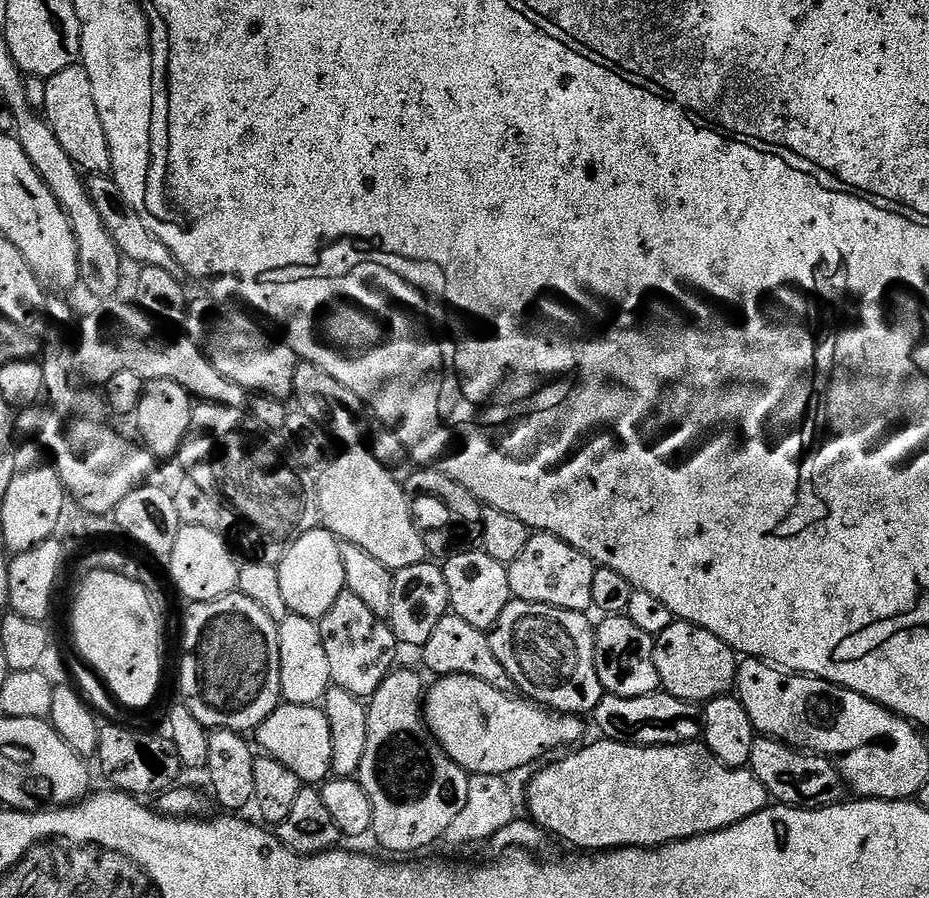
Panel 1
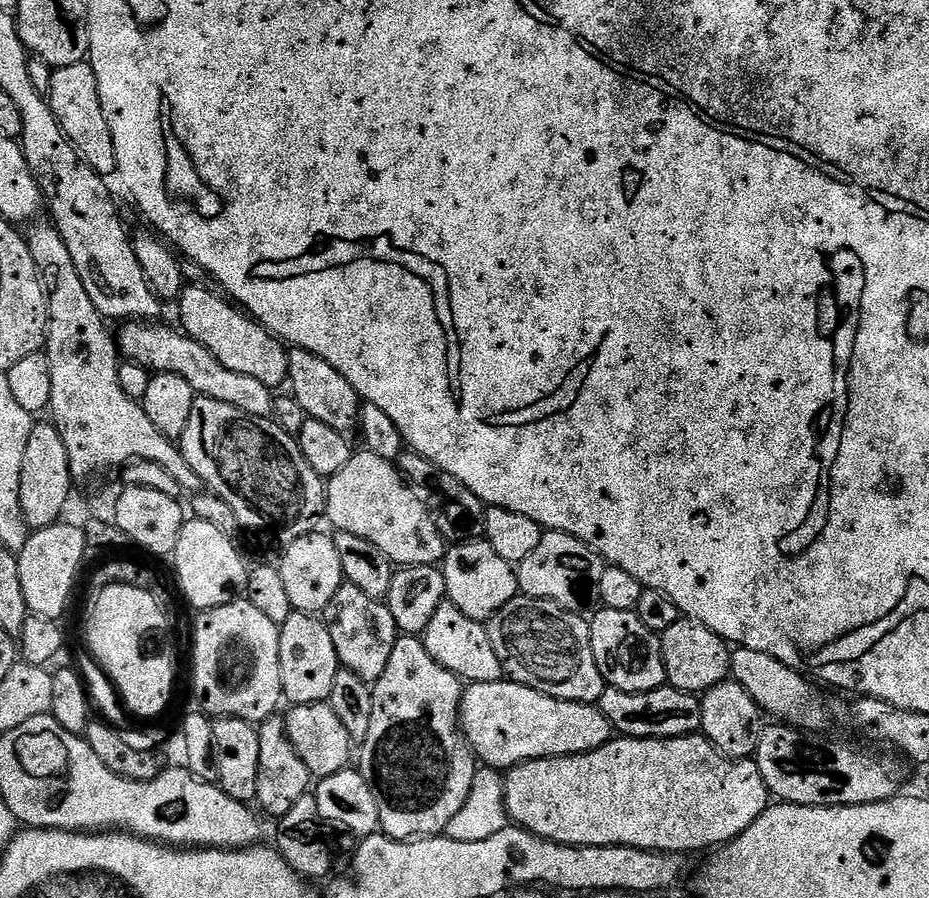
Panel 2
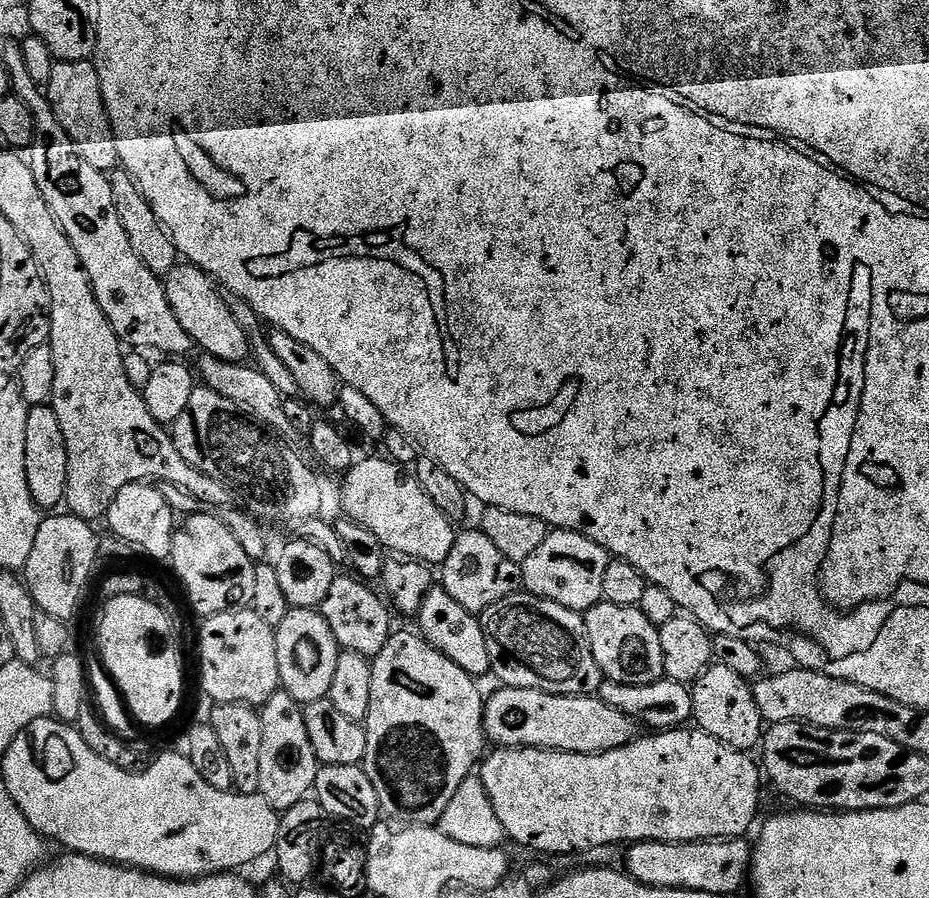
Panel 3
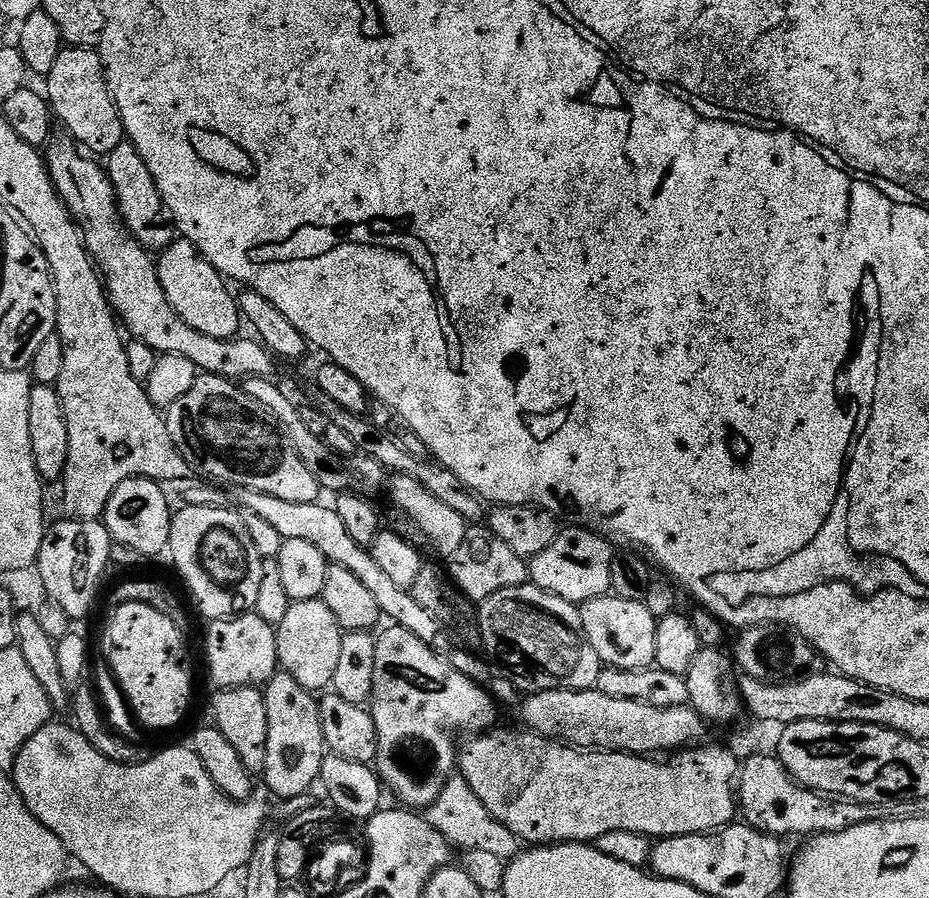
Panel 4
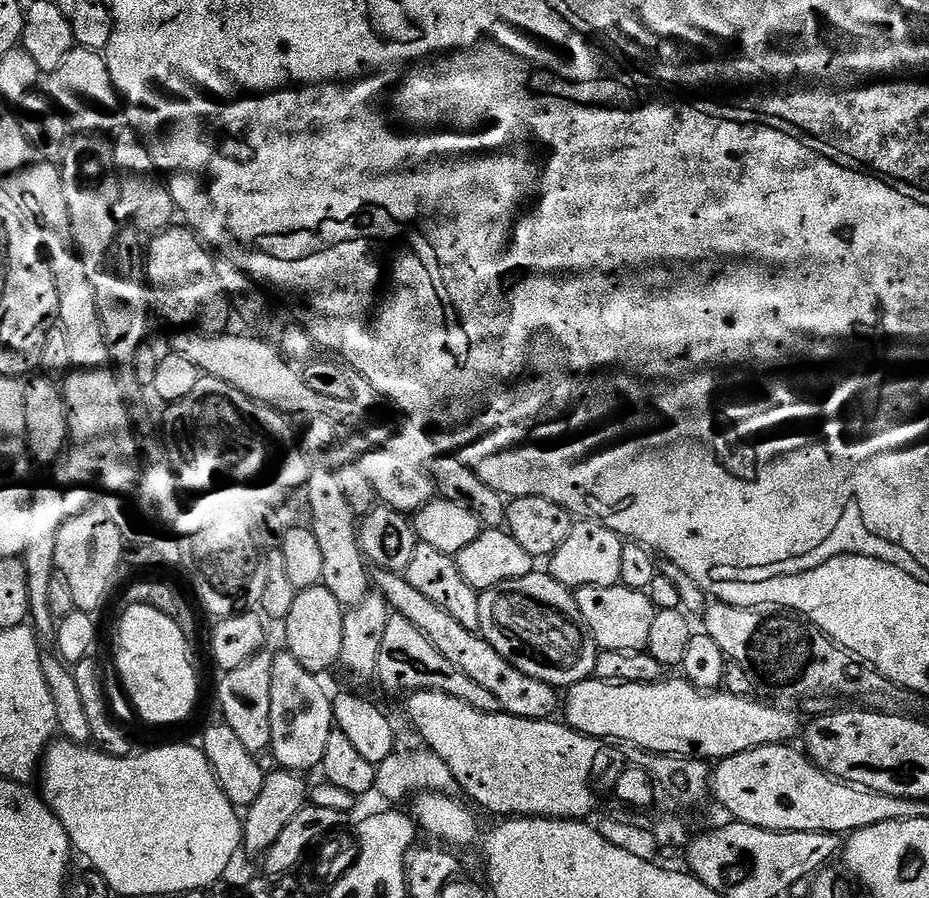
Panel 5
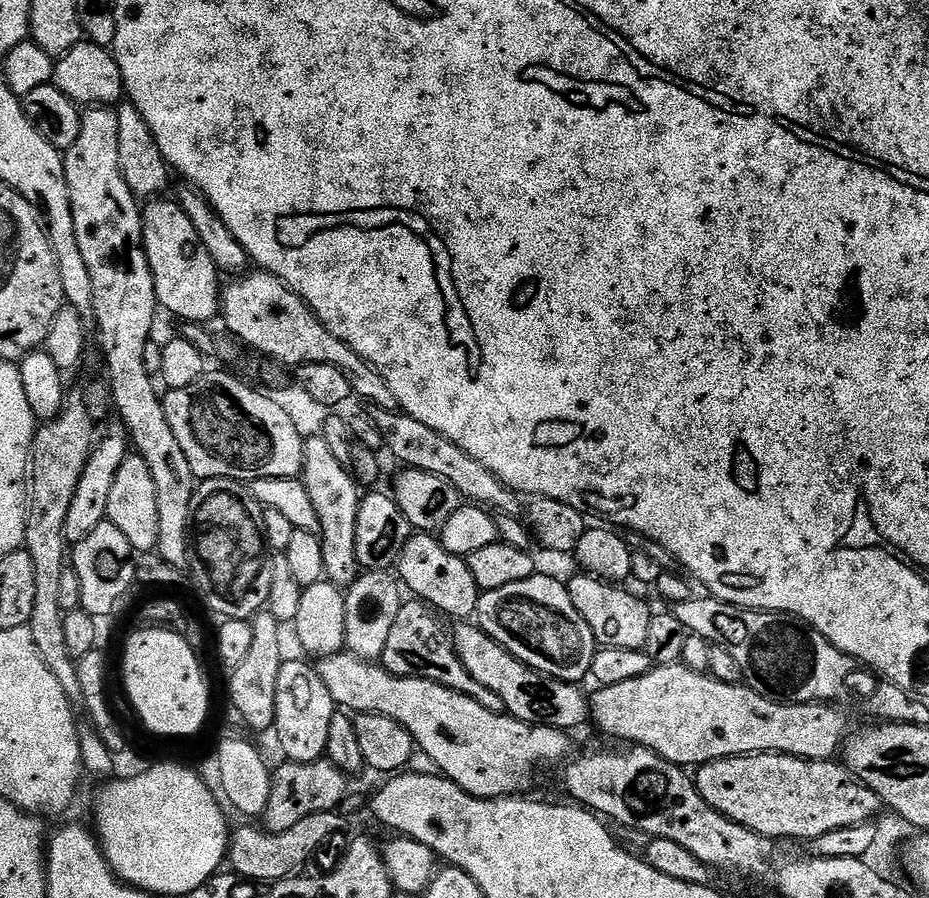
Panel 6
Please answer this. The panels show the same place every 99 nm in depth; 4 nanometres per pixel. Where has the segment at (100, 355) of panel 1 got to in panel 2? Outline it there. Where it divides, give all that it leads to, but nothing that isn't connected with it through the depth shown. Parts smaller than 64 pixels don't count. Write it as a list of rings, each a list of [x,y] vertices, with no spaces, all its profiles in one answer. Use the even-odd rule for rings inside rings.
[[[132,322],[125,328],[128,329],[125,330],[124,337],[119,337],[118,340],[125,357],[136,362],[146,362],[147,367],[157,373],[177,372],[182,378],[186,378],[186,382],[190,382],[192,389],[199,395],[226,402],[246,414],[272,416],[273,389],[258,382],[258,378],[249,378],[246,374],[236,373],[235,370],[226,370],[226,366],[222,366],[222,362],[218,362],[218,358],[214,358],[214,354],[210,354],[206,346],[190,339],[183,331],[175,332],[164,324],[156,325],[156,322]]]

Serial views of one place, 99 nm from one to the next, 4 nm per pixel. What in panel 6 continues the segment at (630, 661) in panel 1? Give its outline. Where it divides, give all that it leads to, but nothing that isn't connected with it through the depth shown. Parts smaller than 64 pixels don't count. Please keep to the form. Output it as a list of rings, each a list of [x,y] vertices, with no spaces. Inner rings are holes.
[[[579,574],[571,581],[567,581],[566,587],[570,594],[570,602],[586,618],[586,626],[596,635],[597,645],[605,648],[638,648],[643,649],[646,642],[646,633],[650,630],[653,609],[648,609],[644,600],[631,596],[624,586],[601,580],[591,574]]]

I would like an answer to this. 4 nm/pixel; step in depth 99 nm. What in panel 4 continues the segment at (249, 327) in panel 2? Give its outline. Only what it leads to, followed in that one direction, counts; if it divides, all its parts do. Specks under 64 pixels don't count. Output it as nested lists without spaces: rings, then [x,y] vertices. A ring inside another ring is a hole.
[[[177,238],[169,248],[159,253],[158,278],[162,282],[162,290],[174,306],[174,310],[186,322],[186,326],[194,326],[202,334],[219,340],[235,340],[236,332],[242,325],[242,313],[237,297],[232,296],[229,281],[220,275],[218,269],[209,260],[205,260],[189,240]]]

